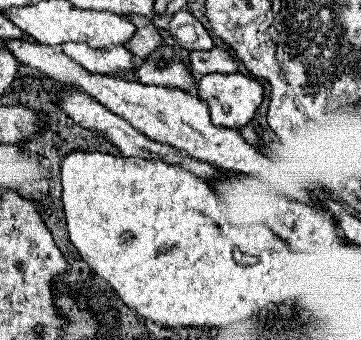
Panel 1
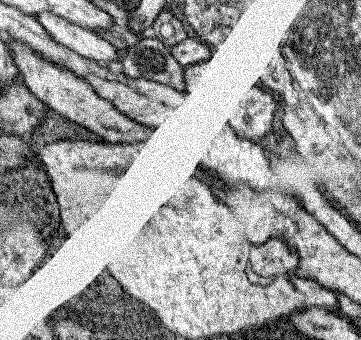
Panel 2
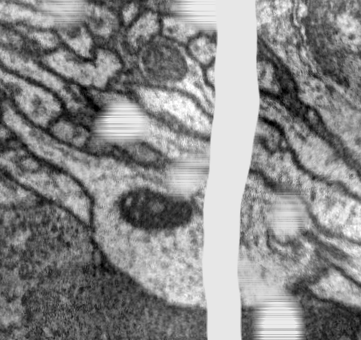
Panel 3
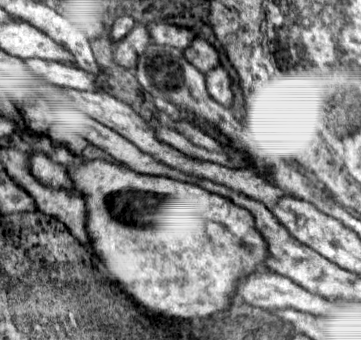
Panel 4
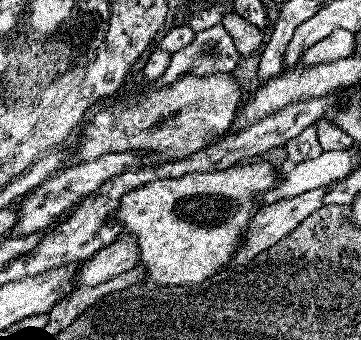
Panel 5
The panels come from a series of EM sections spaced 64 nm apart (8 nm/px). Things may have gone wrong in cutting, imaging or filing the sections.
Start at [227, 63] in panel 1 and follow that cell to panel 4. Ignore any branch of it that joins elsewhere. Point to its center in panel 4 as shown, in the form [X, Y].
[200, 54]

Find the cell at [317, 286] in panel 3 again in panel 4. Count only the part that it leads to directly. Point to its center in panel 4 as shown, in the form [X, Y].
[268, 291]

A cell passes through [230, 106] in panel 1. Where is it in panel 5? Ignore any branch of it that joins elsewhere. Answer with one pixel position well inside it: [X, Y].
[158, 61]

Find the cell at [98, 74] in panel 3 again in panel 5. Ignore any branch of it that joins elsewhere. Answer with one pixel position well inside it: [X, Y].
[341, 43]

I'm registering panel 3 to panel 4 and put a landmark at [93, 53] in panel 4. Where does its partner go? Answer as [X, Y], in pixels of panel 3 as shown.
[97, 46]

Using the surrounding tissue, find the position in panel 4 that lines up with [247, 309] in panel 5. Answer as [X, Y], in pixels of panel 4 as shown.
[104, 323]

